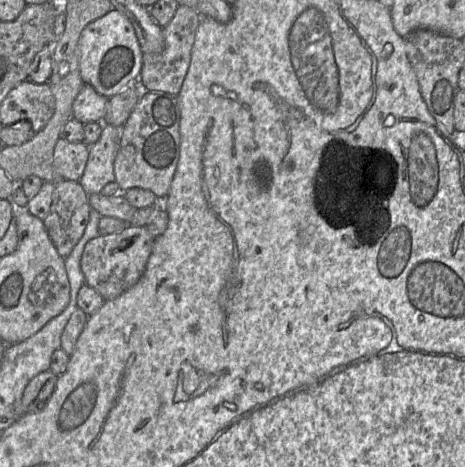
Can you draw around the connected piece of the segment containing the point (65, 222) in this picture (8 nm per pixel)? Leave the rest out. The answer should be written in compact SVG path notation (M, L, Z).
M59 179L52 204L43 220L47 233L61 257L68 257L81 239L90 218L89 194L79 181Z

